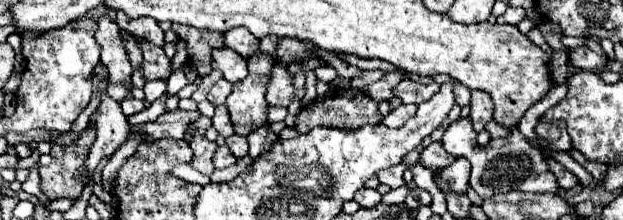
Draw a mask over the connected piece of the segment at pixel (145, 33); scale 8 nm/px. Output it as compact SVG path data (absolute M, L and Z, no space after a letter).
M116 17L116 23L126 29L130 35L136 37L144 37L156 45L164 45L164 31L158 27L158 23L154 19L126 19L126 17Z

